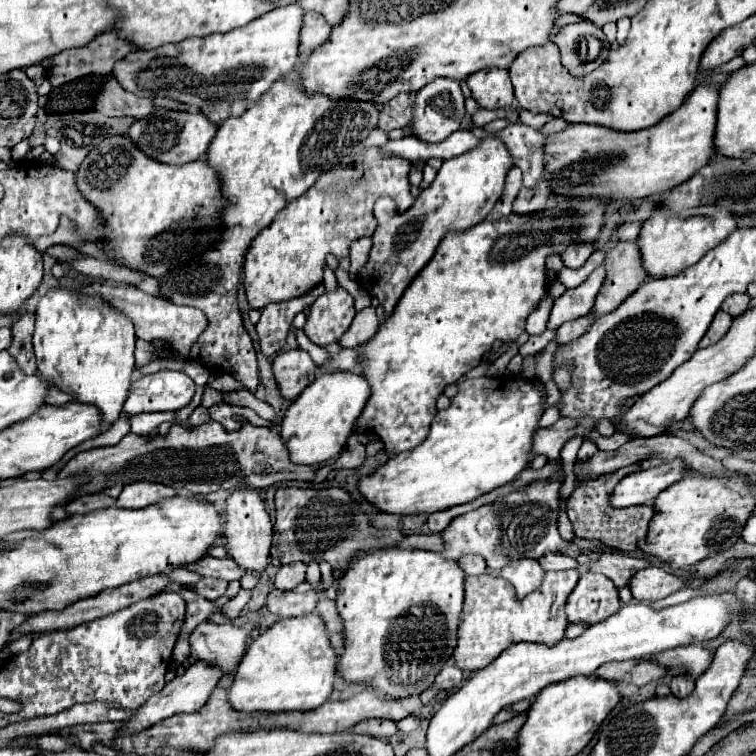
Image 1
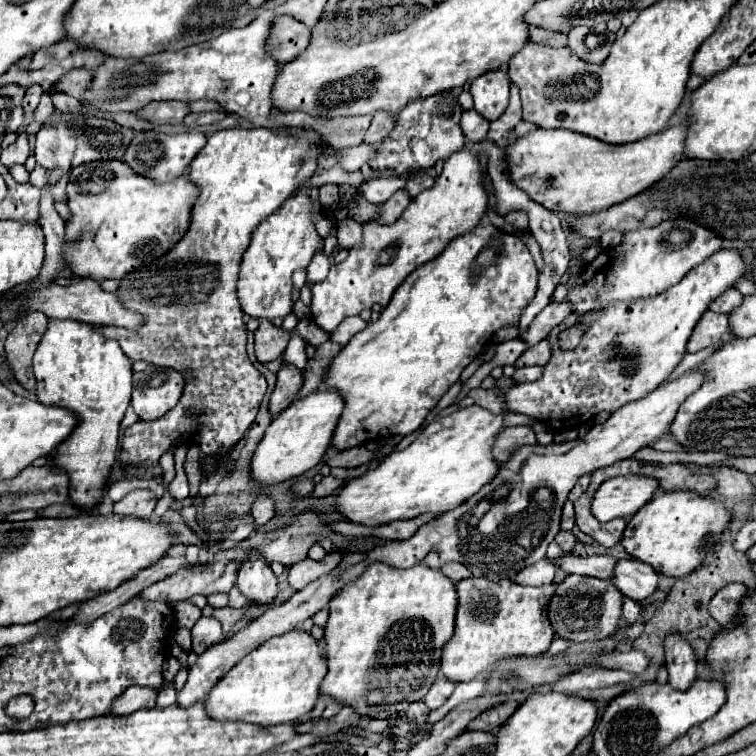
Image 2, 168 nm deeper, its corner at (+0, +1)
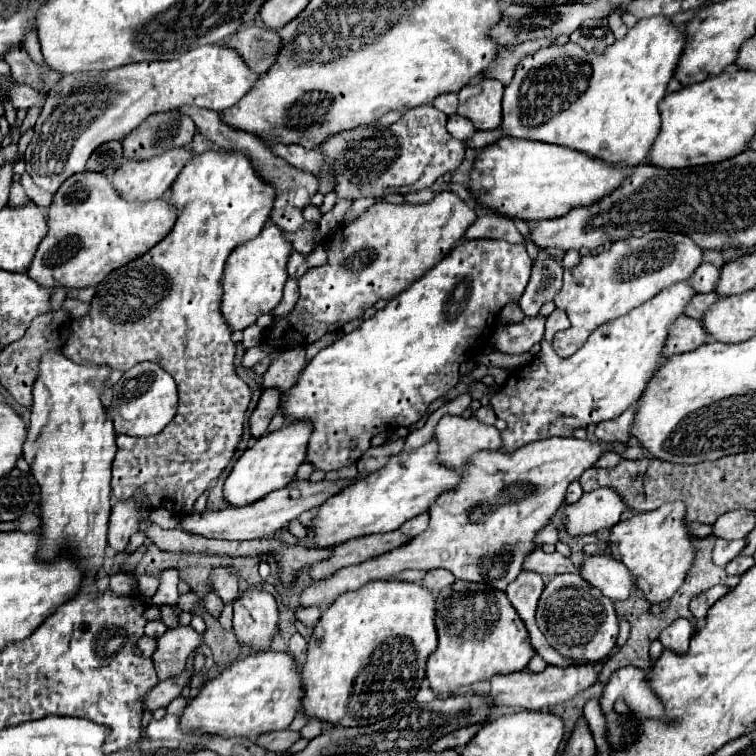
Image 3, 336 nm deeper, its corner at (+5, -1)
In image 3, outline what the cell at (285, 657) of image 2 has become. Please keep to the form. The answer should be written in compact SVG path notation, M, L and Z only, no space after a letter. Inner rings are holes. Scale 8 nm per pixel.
M274 650L250 652L244 660L232 662L214 680L208 680L202 686L200 694L188 702L188 706L182 714L182 726L190 726L190 730L206 730L208 734L218 734L224 738L246 736L246 738L254 740L260 734L288 728L292 724L296 712L302 708L302 698L304 698L302 676L300 676L298 664L290 652L274 652Z

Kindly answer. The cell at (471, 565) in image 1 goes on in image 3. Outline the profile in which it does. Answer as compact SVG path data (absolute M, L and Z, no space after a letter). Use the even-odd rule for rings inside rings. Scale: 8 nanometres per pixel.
M438 568L438 570L430 570L430 572L424 576L422 584L424 584L428 590L432 590L432 592L436 594L436 592L440 592L442 588L450 586L454 580L456 580L456 578L454 578L452 572Z

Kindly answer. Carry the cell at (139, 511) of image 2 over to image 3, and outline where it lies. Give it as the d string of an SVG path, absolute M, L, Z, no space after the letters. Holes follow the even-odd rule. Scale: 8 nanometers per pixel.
M118 500L112 506L110 526L108 526L108 546L116 552L124 550L130 536L140 530L140 522L144 520L144 510L134 500Z

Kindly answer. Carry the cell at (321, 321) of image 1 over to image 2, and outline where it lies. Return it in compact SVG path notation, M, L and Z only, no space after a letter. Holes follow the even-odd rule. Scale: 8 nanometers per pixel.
M467 150L455 152L449 160L445 160L443 174L435 180L435 186L415 196L397 222L365 222L363 240L359 246L349 248L345 262L333 266L323 282L305 282L311 290L311 318L321 330L331 334L347 316L357 316L361 310L371 310L373 304L387 306L395 288L415 268L437 258L455 236L471 232L483 218L485 210L487 190L481 182L477 156Z

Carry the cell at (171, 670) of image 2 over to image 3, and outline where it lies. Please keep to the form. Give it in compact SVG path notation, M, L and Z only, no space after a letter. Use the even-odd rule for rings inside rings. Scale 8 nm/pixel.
M178 626L158 638L158 648L152 656L158 678L166 680L182 674L188 654L194 654L200 644L202 634L196 632L192 626Z

